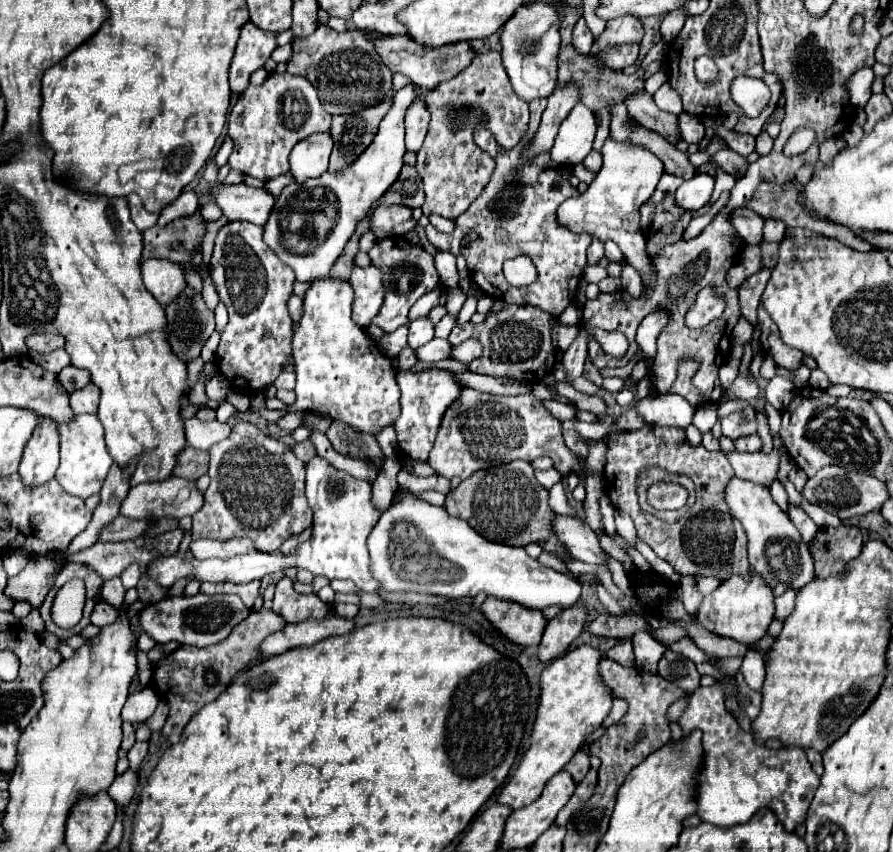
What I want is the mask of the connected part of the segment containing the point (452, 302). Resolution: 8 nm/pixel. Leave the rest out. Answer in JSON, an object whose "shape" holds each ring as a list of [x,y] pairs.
{"shape":[[[456,286],[456,288],[450,288],[450,292],[448,292],[448,312],[450,314],[456,314],[460,308],[458,306],[462,306],[464,304],[464,300],[466,300],[466,294]]]}

